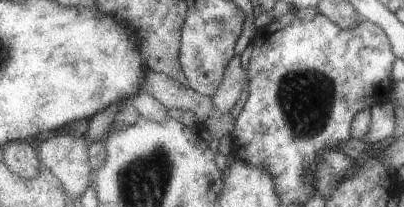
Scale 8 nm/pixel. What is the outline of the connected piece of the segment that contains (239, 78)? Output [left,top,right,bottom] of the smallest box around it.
[214,55,249,115]

